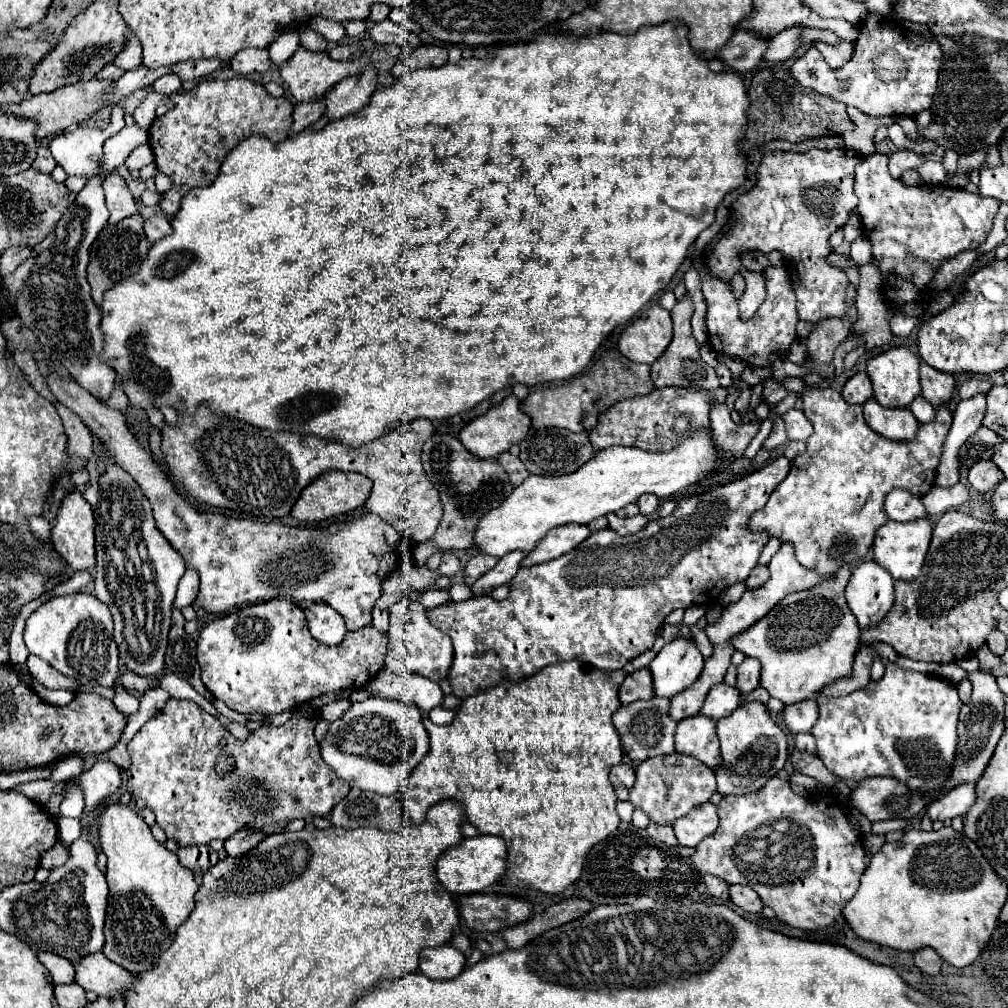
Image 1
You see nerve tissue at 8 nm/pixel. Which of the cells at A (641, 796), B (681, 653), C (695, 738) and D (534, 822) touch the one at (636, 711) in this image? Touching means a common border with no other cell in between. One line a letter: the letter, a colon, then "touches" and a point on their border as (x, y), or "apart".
A: touches (654, 756)
B: touches (661, 696)
C: touches (674, 737)
D: touches (617, 732)

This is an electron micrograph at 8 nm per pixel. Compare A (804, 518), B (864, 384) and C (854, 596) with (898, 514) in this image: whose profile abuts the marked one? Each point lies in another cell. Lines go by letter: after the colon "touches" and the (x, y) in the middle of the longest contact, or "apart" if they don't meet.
A: touches (891, 490)
B: apart
C: apart

